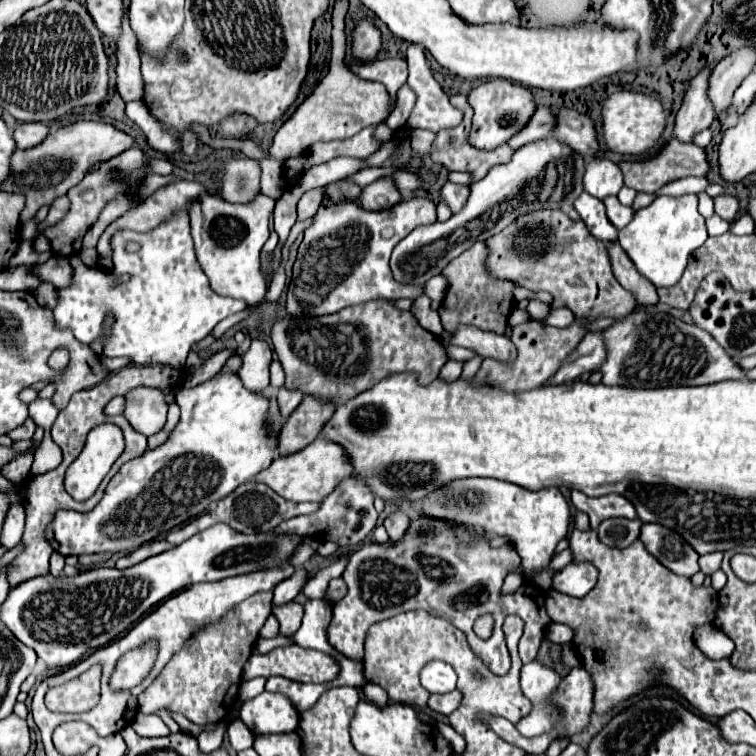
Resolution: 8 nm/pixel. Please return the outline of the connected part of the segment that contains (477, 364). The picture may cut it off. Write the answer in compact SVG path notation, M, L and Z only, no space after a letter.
M475 356L475 358L467 360L465 366L463 366L463 374L461 374L461 376L463 376L463 378L471 378L471 376L475 376L477 370L481 368L481 362L483 362L481 356Z

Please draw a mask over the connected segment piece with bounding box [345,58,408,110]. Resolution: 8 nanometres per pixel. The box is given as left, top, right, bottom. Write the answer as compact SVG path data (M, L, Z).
M347 58L347 68L357 74L359 78L365 80L375 80L385 84L389 96L391 96L391 104L389 110L395 106L397 102L397 90L407 82L408 67L407 62L403 58L387 58L387 60L357 60L357 58Z

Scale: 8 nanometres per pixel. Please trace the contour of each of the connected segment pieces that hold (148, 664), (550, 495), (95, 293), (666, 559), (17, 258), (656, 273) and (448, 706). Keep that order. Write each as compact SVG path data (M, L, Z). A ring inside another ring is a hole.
M149 640L143 646L129 650L127 654L123 654L117 660L109 686L113 690L135 688L137 684L141 684L149 676L153 664L157 660L157 654L159 654L159 644L156 640Z
M467 478L455 480L455 484L447 488L439 488L439 492L429 494L421 502L413 502L413 508L435 518L471 524L471 528L483 528L487 534L509 536L511 544L523 560L521 568L525 578L543 590L551 590L553 576L557 572L551 570L549 564L555 556L557 544L571 530L571 510L559 488L531 492L527 488L519 488L511 482L495 478Z
M179 212L167 224L155 228L155 232L117 232L111 246L113 272L89 268L79 258L71 258L73 284L59 290L61 298L53 310L59 326L71 328L73 336L83 344L91 344L101 336L103 316L113 312L115 324L103 348L105 356L127 356L137 366L185 368L191 344L203 340L223 318L249 308L243 300L211 290L209 278L195 258L187 212ZM129 242L137 242L141 248L127 252L125 244ZM123 272L131 276L129 282L115 286L115 274Z
M643 524L639 538L645 548L655 558L659 558L661 564L667 566L671 572L687 578L699 572L699 554L675 530L659 524Z
M23 240L21 248L19 248L19 254L15 254L15 256L11 258L11 266L17 266L17 264L41 264L41 262L45 262L47 258L51 258L51 252L35 254L33 248L31 248L31 242Z
M657 196L653 204L635 212L635 218L619 230L619 244L633 260L637 272L657 288L679 282L689 256L707 240L705 218L697 212L697 196Z
M453 690L449 694L431 694L429 698L429 708L443 714L443 716L449 716L461 702L461 692Z

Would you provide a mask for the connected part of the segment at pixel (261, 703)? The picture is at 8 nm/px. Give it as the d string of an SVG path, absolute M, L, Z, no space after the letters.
M263 692L261 696L243 702L239 720L255 734L283 734L295 732L299 726L299 714L291 700L281 692Z

